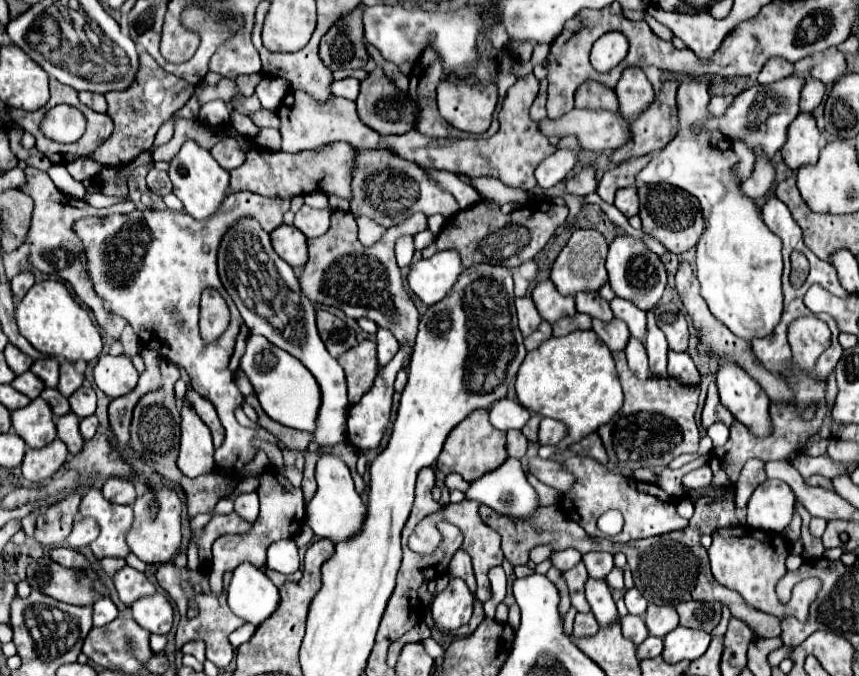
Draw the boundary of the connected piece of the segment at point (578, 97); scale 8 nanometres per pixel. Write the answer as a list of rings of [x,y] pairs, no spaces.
[[[585,82],[575,94],[575,108],[617,112],[617,96],[611,88],[599,82]]]

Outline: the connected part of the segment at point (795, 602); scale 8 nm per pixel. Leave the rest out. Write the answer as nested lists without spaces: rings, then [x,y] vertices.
[[[731,526],[731,528],[717,528],[717,532],[711,534],[713,544],[707,550],[711,572],[719,584],[723,584],[729,590],[737,590],[751,606],[755,606],[761,612],[773,614],[780,620],[785,616],[795,616],[797,620],[805,622],[809,614],[809,606],[817,598],[817,592],[821,590],[821,580],[809,578],[801,580],[793,588],[793,596],[789,604],[781,604],[775,594],[777,582],[785,576],[785,558],[789,556],[791,542],[785,540],[783,534],[777,532],[759,532],[749,526]]]

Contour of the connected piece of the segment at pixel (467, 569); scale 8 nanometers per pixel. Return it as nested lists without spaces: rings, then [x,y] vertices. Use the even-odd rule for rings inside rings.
[[[457,550],[457,554],[453,556],[453,560],[449,564],[449,574],[463,578],[467,582],[467,586],[471,588],[471,592],[475,594],[475,576],[473,576],[473,568],[471,568],[471,558],[465,556],[463,550]]]

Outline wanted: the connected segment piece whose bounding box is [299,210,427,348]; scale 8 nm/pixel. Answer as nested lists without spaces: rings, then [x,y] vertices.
[[[333,210],[331,228],[323,236],[309,240],[309,260],[299,278],[303,294],[309,296],[311,302],[343,310],[349,318],[375,320],[377,326],[393,332],[399,346],[413,348],[419,326],[419,312],[403,288],[403,278],[395,262],[393,246],[399,236],[415,236],[421,230],[427,230],[427,216],[415,212],[409,216],[409,220],[387,228],[373,246],[363,246],[357,238],[357,222],[353,214]]]

